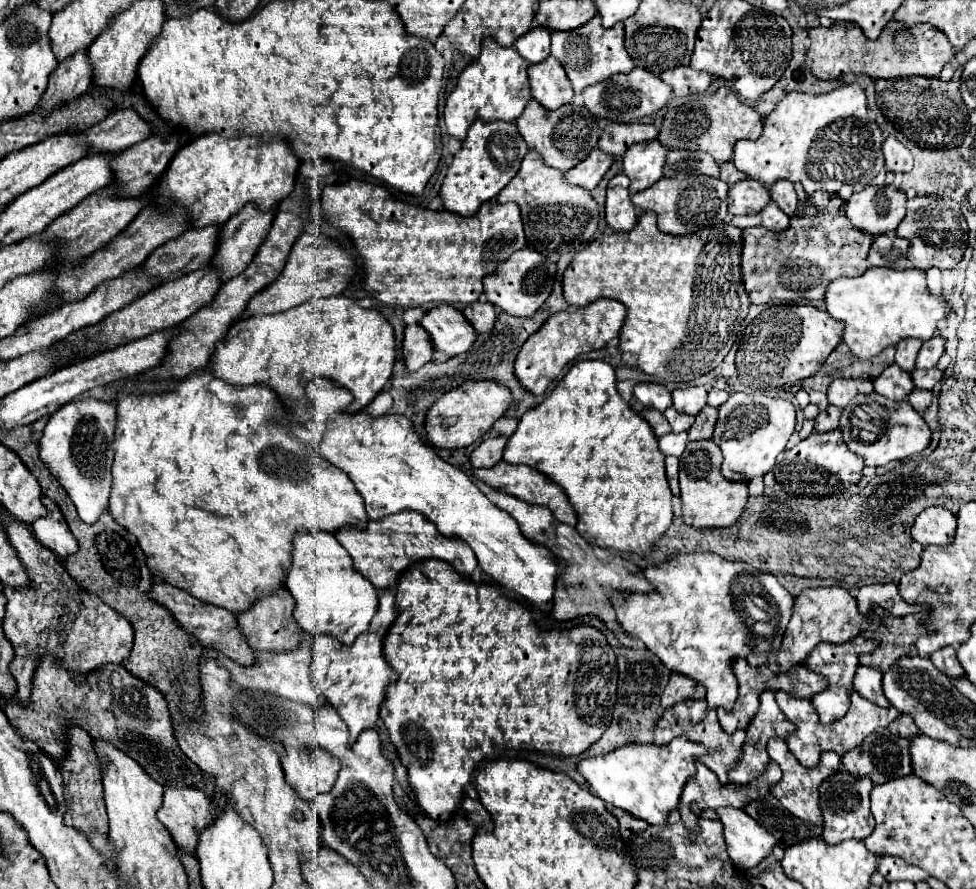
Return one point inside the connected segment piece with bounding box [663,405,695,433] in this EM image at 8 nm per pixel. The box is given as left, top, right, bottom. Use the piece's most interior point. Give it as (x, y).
(679, 421)

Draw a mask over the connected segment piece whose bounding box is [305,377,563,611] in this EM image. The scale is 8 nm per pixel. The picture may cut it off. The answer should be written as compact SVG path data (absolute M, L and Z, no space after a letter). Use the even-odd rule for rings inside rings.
M317 377L317 379L309 381L305 387L305 395L307 395L311 407L315 407L313 421L317 423L317 419L321 419L321 439L317 443L317 451L331 465L335 465L343 473L347 473L347 477L353 481L359 495L365 499L365 509L367 509L369 519L381 519L391 513L399 513L403 509L419 511L437 525L439 533L467 541L479 561L479 567L483 571L487 571L493 577L493 581L497 581L499 585L503 585L507 589L513 589L515 593L519 593L521 597L525 597L527 601L531 601L533 605L537 605L543 611L551 609L549 601L555 591L555 579L563 571L563 567L557 565L555 555L545 551L545 547L541 547L541 545L529 543L523 537L517 521L507 511L493 505L477 489L477 485L471 483L471 479L461 469L443 461L437 455L437 451L417 435L415 425L407 417L389 415L389 413L383 417L371 417L367 411L349 413L347 407L353 403L353 395L349 393L349 389L341 387L337 381L331 381L327 377Z

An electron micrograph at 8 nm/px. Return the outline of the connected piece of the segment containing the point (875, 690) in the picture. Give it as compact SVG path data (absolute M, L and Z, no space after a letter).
M859 665L855 671L855 677L853 677L853 689L857 693L861 693L865 699L869 699L881 707L889 707L889 701L885 701L885 695L881 691L881 671L877 671L877 669Z

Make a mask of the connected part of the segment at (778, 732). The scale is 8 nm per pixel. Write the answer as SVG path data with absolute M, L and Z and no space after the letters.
M765 689L759 695L759 709L745 729L747 737L741 747L741 759L729 771L729 781L753 781L753 777L757 777L757 773L761 773L761 769L765 769L765 765L769 763L769 755L765 751L767 741L771 737L787 739L793 731L795 727L779 709L773 691Z

